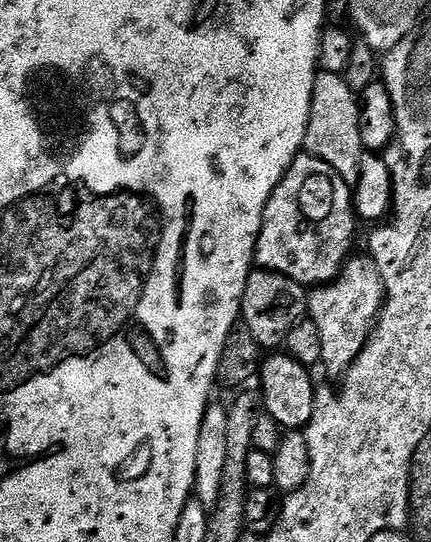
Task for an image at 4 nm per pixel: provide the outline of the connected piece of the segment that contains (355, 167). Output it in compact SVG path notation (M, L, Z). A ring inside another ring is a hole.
M318 73L317 83L313 86L311 116L307 124L304 149L313 157L323 160L346 184L356 187L361 171L361 102L358 95L346 84L339 74Z

